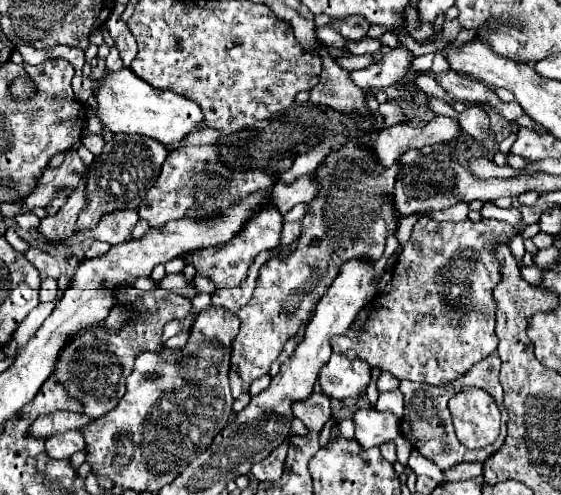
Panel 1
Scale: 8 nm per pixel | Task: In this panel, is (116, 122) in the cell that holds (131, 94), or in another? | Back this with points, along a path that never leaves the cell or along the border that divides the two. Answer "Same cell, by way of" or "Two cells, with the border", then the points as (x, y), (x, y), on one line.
Same cell, by way of (132, 110)

